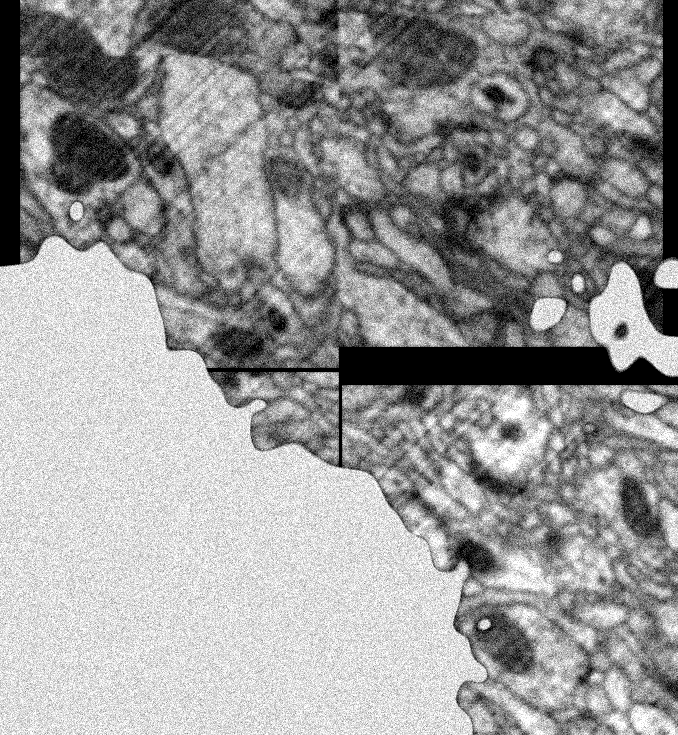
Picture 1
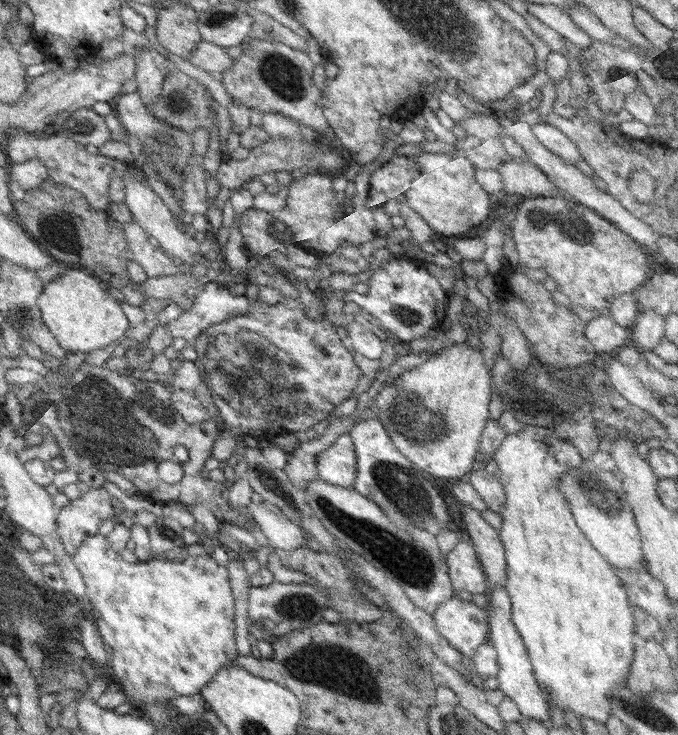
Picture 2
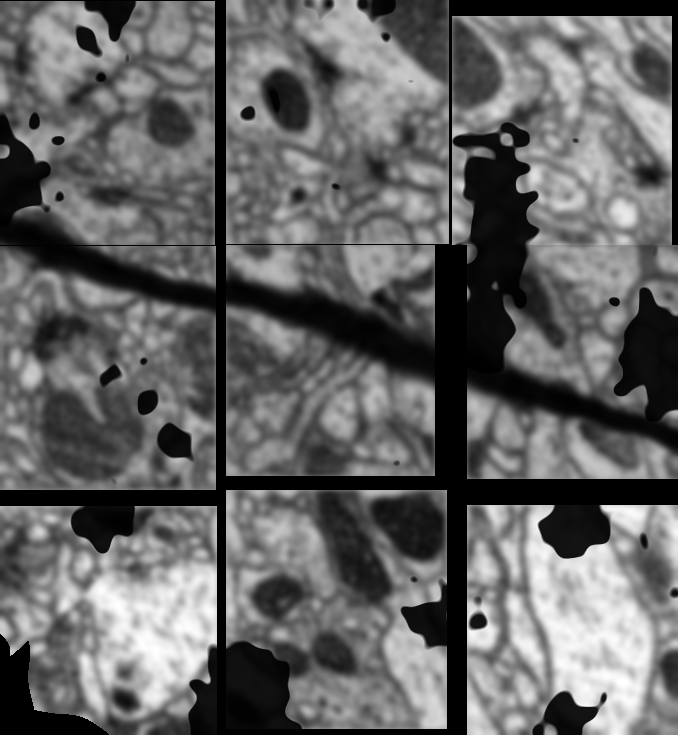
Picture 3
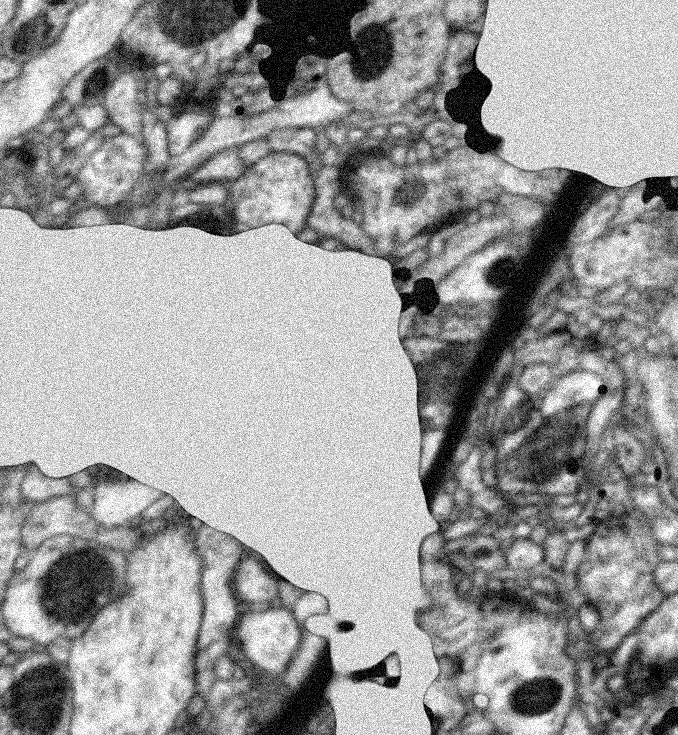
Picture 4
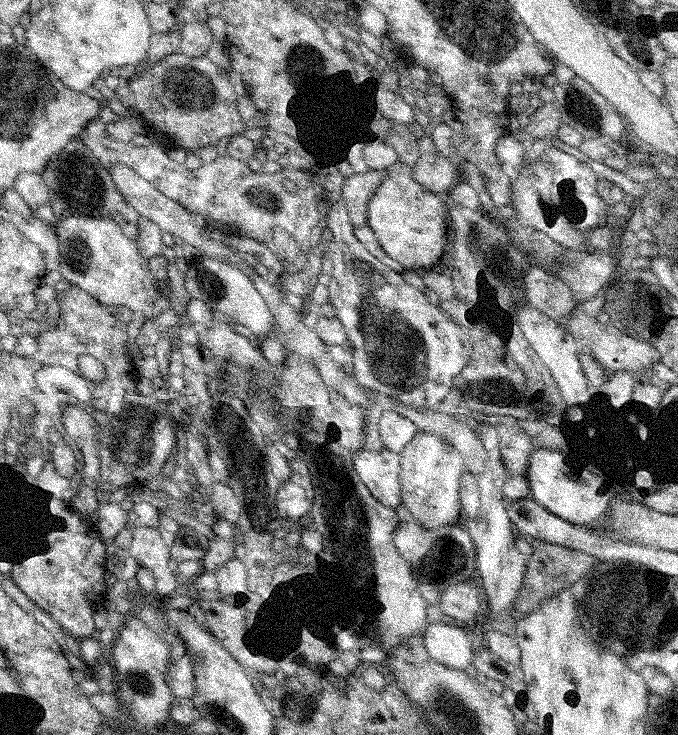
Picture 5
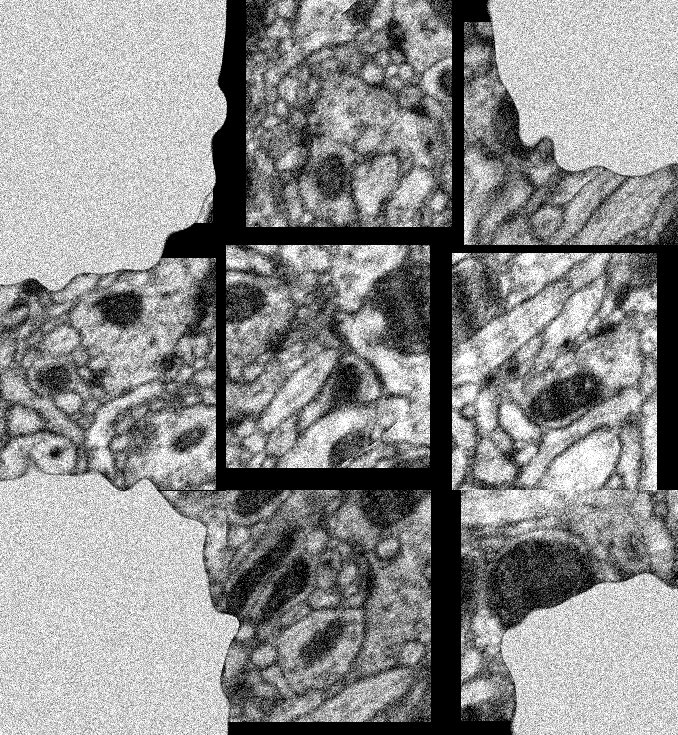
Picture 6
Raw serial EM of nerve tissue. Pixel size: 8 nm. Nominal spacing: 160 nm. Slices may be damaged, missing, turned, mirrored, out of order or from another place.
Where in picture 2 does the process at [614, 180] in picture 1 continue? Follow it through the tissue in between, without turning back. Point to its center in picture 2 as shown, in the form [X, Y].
[284, 534]

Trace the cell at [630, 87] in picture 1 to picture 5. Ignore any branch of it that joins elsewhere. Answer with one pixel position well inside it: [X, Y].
[379, 469]

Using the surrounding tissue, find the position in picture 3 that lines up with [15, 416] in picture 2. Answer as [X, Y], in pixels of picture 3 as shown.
[18, 401]

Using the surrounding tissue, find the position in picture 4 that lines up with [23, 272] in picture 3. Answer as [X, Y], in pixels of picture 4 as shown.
[604, 296]

